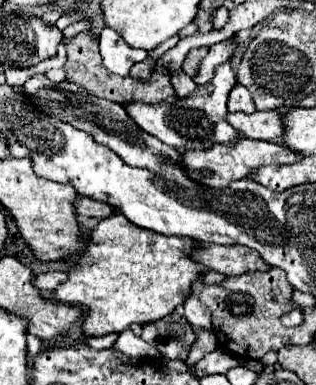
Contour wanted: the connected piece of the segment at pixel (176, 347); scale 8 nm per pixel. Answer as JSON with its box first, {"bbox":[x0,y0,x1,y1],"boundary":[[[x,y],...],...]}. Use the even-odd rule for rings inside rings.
{"bbox":[141,310,195,360],"boundary":[[[173,310],[173,314],[145,324],[141,338],[147,344],[159,348],[165,358],[185,360],[191,344],[195,342],[195,330],[189,326],[181,310]]]}

